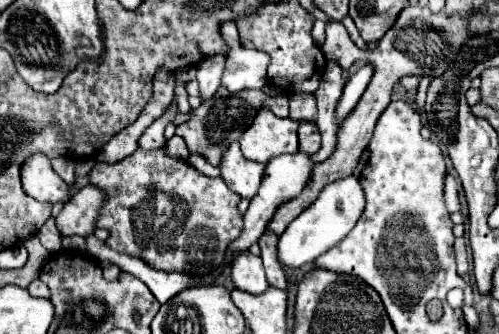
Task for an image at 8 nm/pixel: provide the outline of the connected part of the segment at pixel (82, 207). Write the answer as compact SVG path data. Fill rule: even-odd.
M84 186L78 190L56 218L58 232L62 236L86 236L94 232L102 202L104 192L96 186Z

